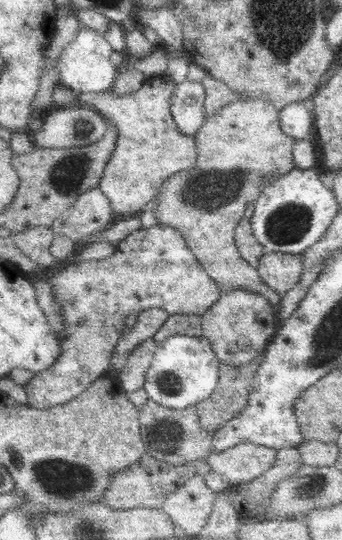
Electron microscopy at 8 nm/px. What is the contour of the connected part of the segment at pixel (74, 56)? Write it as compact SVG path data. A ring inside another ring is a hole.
M82 25L77 35L74 35L72 42L65 47L55 63L60 84L83 93L96 94L111 90L119 71L119 68L116 68L110 60L111 53L113 53L113 49L102 33Z

